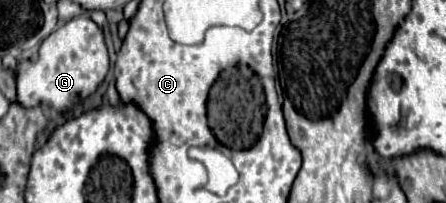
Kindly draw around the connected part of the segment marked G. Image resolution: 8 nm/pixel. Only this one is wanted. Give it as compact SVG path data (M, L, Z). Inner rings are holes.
M78 16L52 32L40 46L40 56L36 62L20 60L16 68L18 78L18 98L24 106L48 104L54 110L68 110L78 100L90 96L98 84L104 80L110 68L108 50L104 44L102 28L88 16Z

